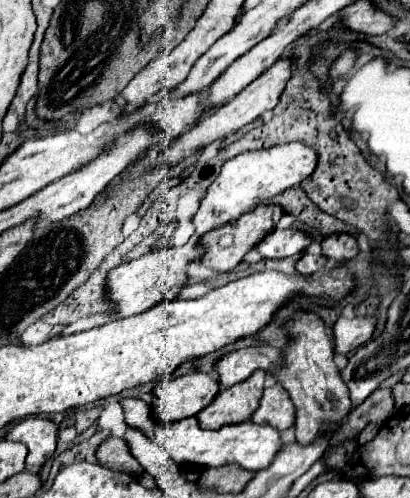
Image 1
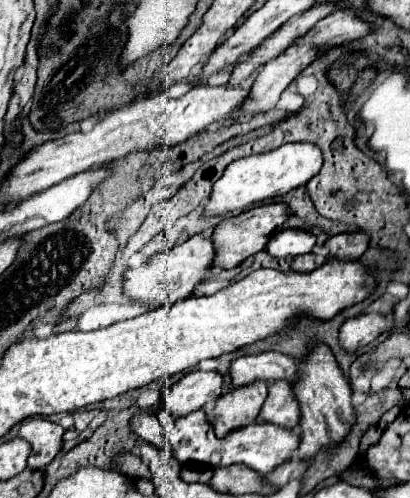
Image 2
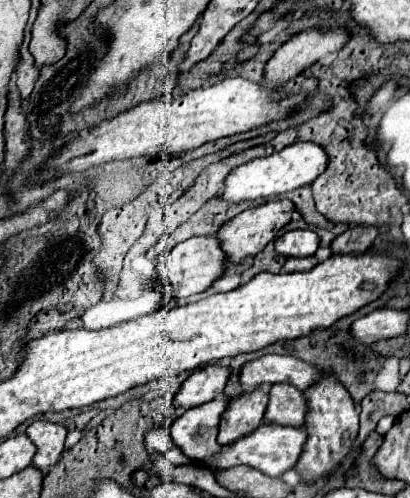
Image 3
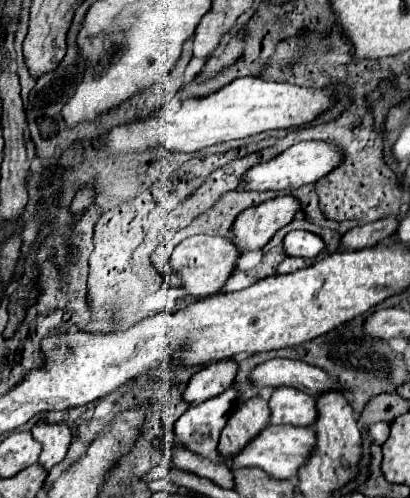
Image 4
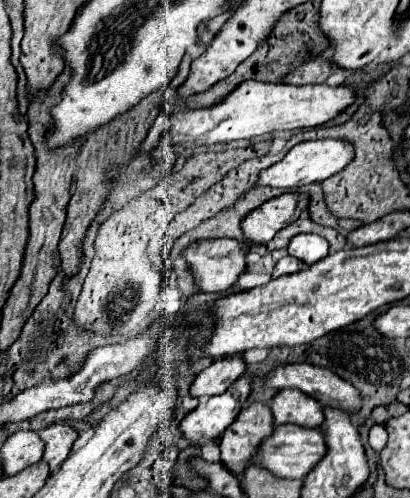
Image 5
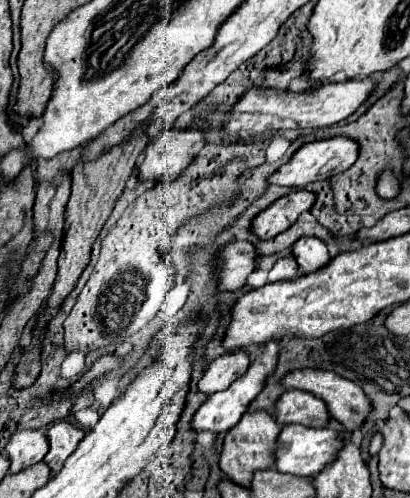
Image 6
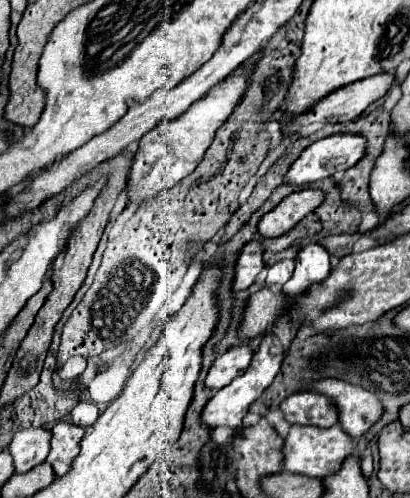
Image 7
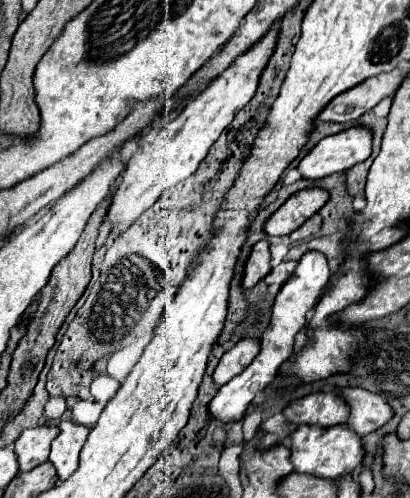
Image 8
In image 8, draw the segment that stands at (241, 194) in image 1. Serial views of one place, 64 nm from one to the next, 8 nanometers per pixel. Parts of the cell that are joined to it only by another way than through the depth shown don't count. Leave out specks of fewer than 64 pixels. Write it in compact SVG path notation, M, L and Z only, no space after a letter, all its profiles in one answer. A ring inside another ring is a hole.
M352 126L344 132L338 132L334 136L326 136L322 138L298 164L298 170L304 178L310 180L318 180L324 176L330 176L334 172L346 172L348 168L352 168L358 162L364 162L372 152L372 128L368 126Z

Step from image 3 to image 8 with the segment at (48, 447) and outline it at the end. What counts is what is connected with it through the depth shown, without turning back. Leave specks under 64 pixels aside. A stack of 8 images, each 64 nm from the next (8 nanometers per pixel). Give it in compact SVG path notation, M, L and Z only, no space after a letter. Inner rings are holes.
M60 422L60 434L52 442L50 462L54 464L58 478L66 480L78 468L78 454L88 438L88 428L74 422Z

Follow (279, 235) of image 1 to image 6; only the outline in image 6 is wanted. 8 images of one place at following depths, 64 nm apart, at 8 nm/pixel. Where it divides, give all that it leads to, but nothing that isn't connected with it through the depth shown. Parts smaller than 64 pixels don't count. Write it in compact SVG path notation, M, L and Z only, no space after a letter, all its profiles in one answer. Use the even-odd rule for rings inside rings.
M306 236L294 244L294 258L298 262L296 276L304 276L304 274L318 272L322 266L326 266L330 260L330 254L328 254L326 242L322 242L320 238Z

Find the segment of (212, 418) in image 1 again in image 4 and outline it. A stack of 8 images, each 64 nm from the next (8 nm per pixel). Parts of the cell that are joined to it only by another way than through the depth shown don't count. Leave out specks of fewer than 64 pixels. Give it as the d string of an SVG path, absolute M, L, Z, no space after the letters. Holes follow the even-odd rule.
M256 396L238 404L220 434L218 450L224 458L234 458L270 424L270 408L264 398Z

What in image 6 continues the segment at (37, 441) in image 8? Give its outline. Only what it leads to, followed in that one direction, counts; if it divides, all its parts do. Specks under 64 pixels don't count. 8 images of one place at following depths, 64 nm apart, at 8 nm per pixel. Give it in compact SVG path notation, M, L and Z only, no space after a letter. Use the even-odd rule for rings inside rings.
M18 430L12 434L4 452L10 458L10 472L16 474L38 464L48 454L48 438L44 430Z

